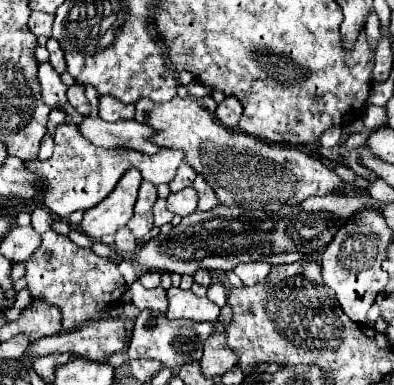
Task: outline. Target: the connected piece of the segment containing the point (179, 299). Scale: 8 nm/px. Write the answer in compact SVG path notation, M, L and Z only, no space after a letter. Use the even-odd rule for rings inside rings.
M170 287L166 291L168 297L168 319L192 319L192 321L216 321L220 315L220 307L212 303L208 297L198 297L192 291L184 291L180 287Z

